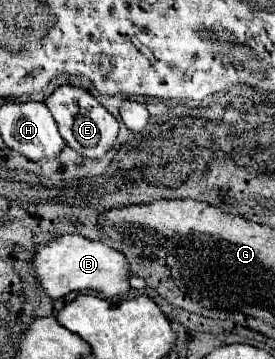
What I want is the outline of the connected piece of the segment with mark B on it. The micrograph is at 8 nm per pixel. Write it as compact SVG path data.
M64 234L50 244L40 246L34 256L34 268L40 286L50 298L60 298L74 290L96 290L106 298L126 296L132 288L130 278L134 274L130 260L120 250L114 250L106 242L94 242L78 234Z

